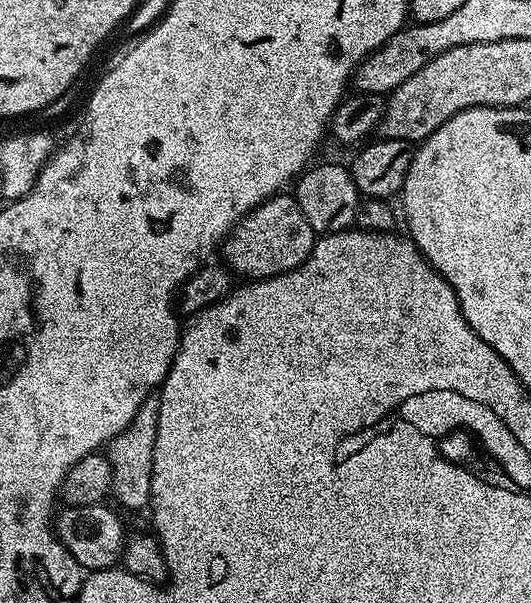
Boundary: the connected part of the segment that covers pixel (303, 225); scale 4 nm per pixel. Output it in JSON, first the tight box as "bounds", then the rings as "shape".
{"bounds":[220,193,316,281],"shape":[[[279,193],[265,199],[259,207],[253,207],[220,244],[220,255],[231,272],[239,271],[250,281],[270,279],[296,269],[310,256],[316,236],[308,217],[290,193]]]}

